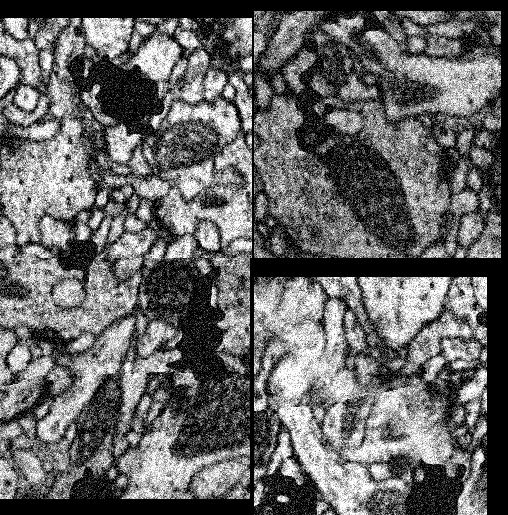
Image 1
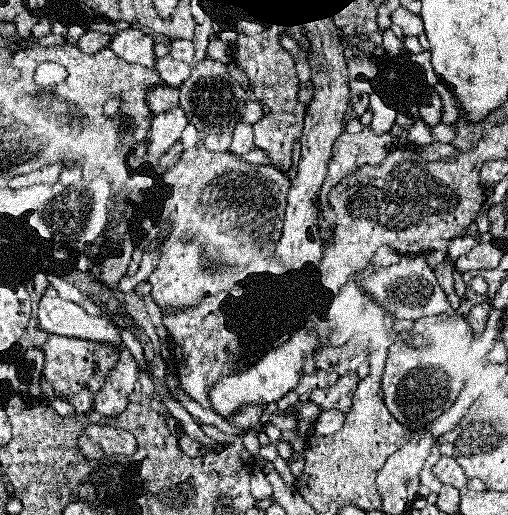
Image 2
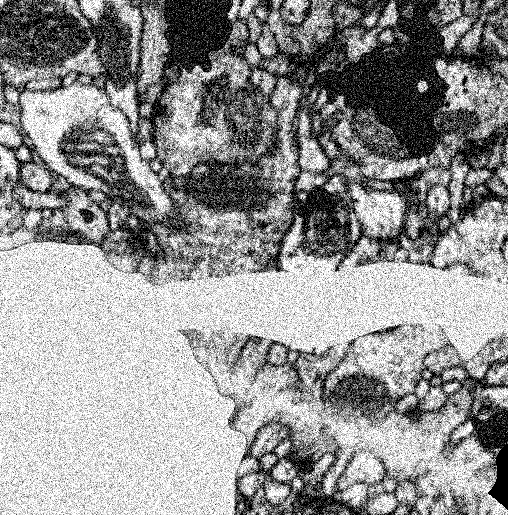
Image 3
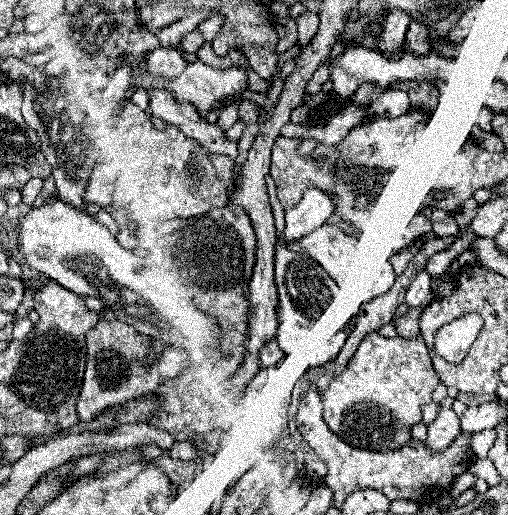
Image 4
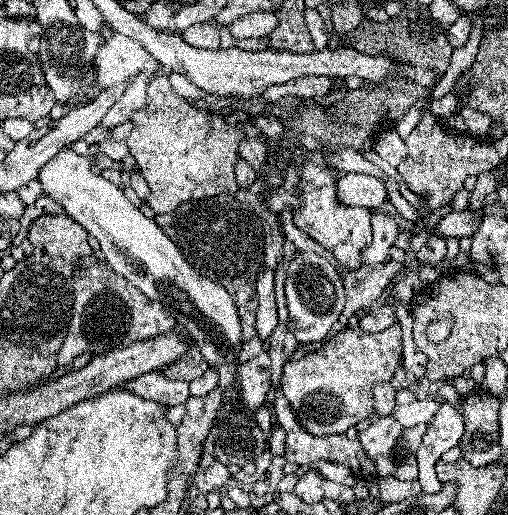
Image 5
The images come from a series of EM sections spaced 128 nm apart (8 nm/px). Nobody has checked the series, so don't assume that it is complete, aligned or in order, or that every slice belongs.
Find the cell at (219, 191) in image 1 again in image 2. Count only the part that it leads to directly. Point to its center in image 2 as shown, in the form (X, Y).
(505, 506)

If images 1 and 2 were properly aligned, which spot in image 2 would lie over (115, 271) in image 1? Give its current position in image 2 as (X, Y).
(155, 81)

